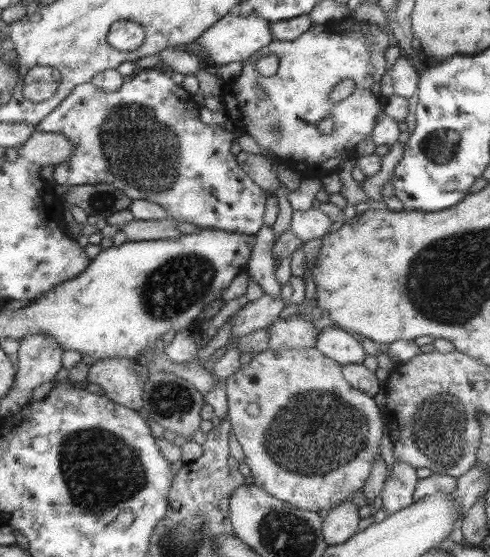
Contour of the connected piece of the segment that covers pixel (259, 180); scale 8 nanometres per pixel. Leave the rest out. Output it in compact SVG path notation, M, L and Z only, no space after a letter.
M239 151L237 166L262 190L273 193L279 182L271 169L270 159L259 153L252 154Z

